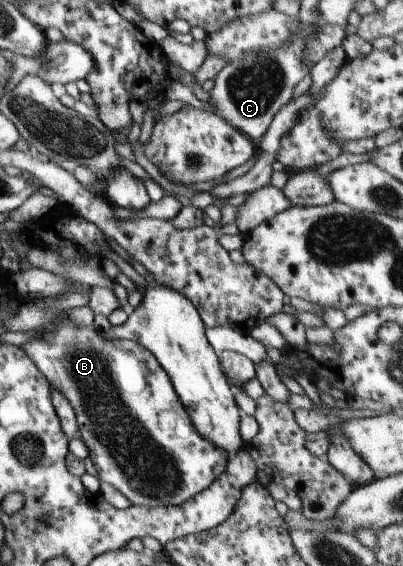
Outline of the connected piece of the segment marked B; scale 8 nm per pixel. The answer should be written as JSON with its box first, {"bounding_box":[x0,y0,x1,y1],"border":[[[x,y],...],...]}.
{"bounding_box":[21,314,231,508],"border":[[[57,314],[42,329],[28,331],[29,338],[21,349],[49,385],[71,404],[79,437],[87,446],[89,458],[98,472],[97,479],[115,487],[131,504],[148,508],[180,505],[208,490],[227,471],[231,456],[205,436],[201,437],[166,371],[154,355],[135,340],[107,339],[92,325],[77,326],[67,314]]]}

